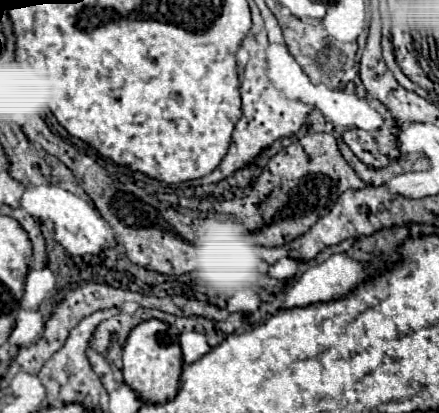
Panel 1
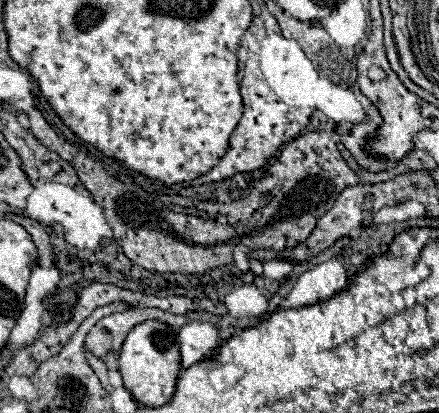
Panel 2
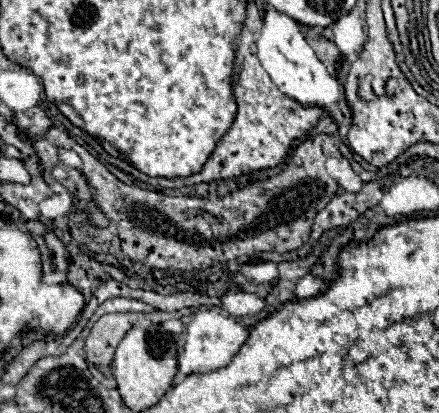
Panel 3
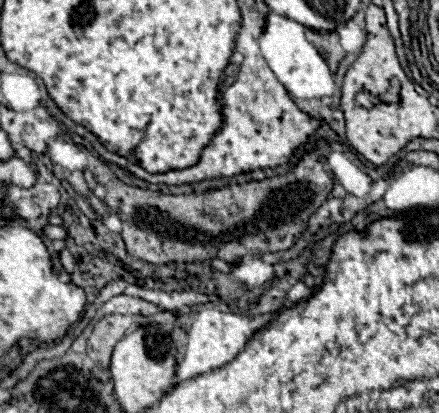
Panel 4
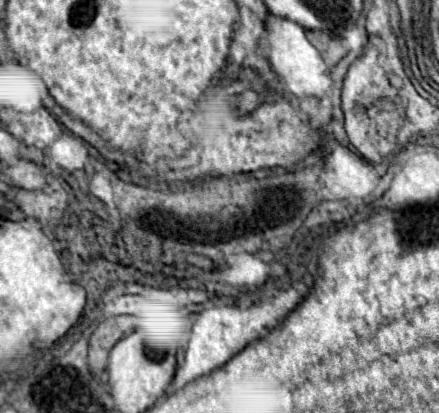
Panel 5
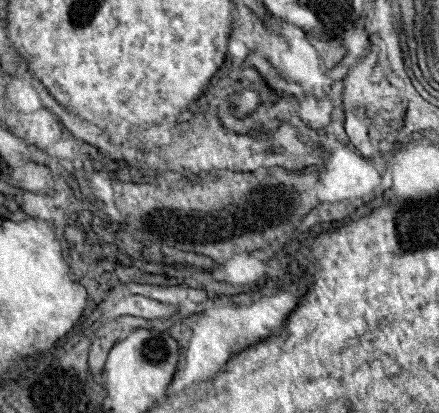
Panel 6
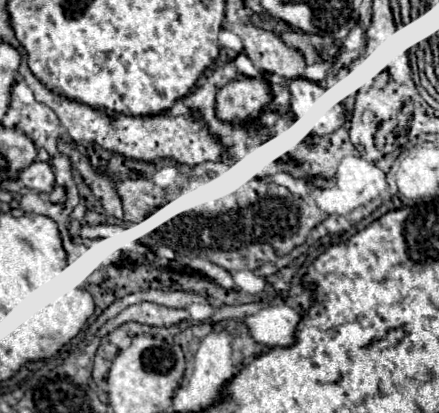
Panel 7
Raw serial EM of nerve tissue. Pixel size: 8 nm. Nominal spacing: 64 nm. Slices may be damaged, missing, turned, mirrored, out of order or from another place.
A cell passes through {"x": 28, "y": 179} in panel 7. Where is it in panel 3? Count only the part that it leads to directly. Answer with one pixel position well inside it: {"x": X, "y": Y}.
{"x": 0, "y": 169}

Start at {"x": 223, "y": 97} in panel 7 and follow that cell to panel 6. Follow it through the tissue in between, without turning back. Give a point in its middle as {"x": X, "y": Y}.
{"x": 242, "y": 105}

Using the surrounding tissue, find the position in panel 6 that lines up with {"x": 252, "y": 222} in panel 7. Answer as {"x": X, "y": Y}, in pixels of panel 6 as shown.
{"x": 243, "y": 211}

